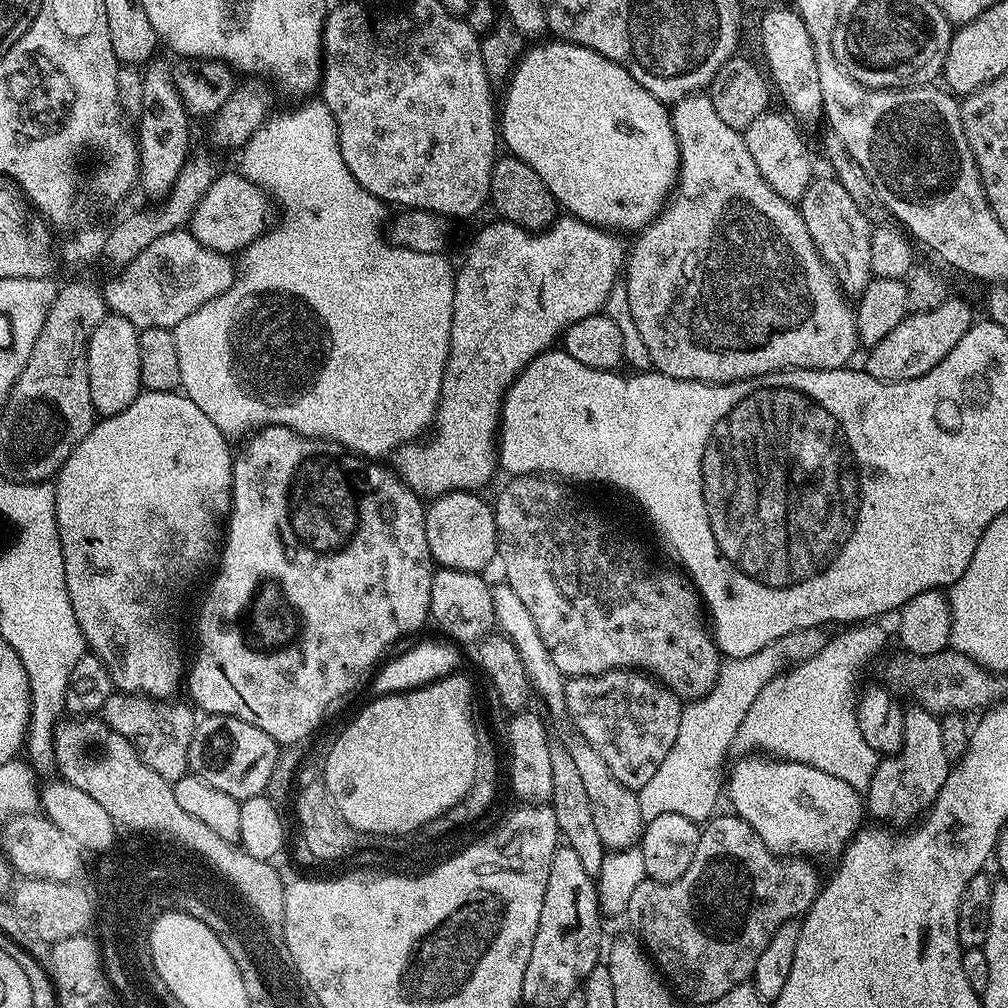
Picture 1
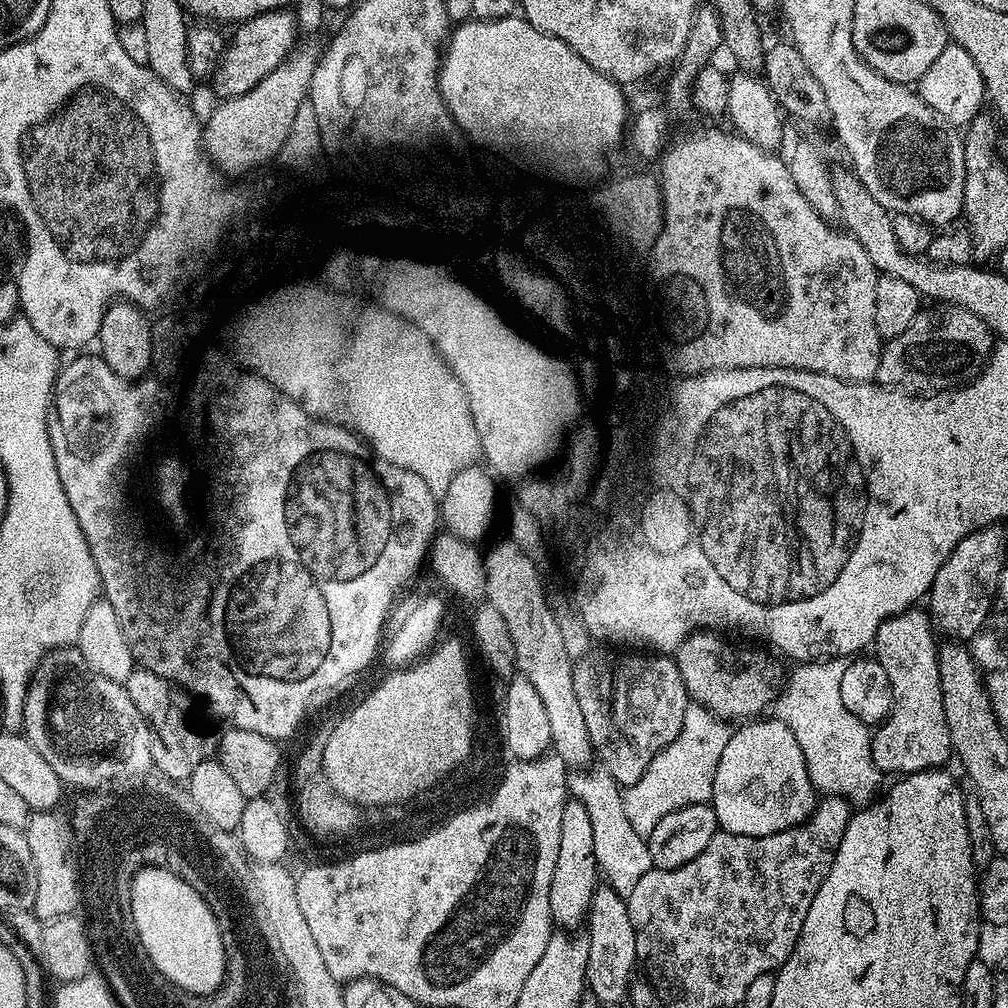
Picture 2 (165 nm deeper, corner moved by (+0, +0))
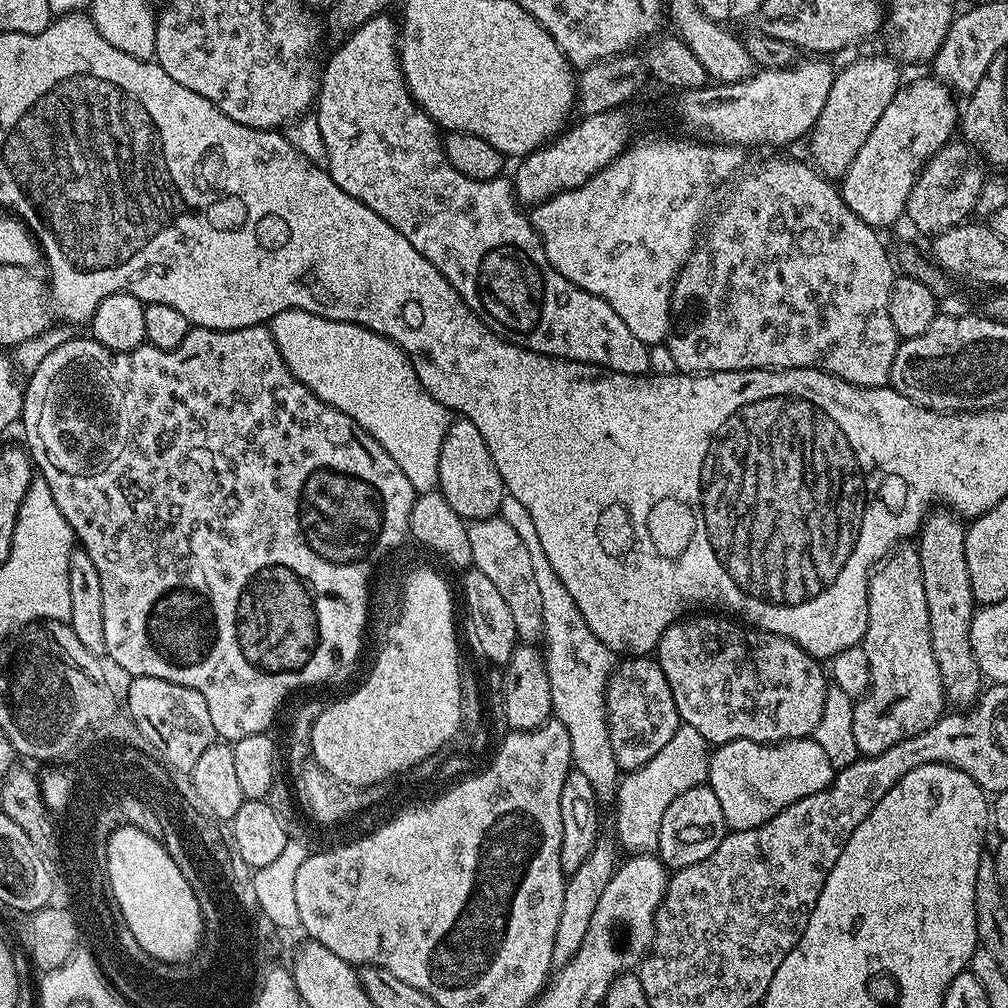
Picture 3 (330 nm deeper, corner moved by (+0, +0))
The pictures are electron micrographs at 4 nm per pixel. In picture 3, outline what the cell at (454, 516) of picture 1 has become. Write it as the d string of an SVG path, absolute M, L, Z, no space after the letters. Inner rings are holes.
M456 418L446 430L438 458L438 490L450 502L450 510L465 522L485 520L501 511L506 501L502 474L498 474L498 466L494 466L494 458L490 458L490 450L474 422Z

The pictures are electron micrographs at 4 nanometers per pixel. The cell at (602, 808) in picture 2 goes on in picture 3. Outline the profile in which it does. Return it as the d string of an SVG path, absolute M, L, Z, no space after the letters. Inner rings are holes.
M517 507L515 511L516 516L514 515L512 525L518 538L522 538L527 552L530 553L538 595L542 598L542 626L544 627L542 645L544 644L545 648L542 655L550 678L552 716L560 720L562 726L566 726L566 734L570 734L570 750L575 771L586 774L590 786L594 786L597 801L611 801L618 783L618 769L614 750L610 750L604 691L608 685L608 677L612 675L614 653L597 638L594 630L590 630L590 626L586 626L586 618L582 618L582 610L574 606L574 598L570 598L566 586L562 586L562 578L554 574L550 561L542 550L542 542L538 542L534 522L528 520L526 510Z

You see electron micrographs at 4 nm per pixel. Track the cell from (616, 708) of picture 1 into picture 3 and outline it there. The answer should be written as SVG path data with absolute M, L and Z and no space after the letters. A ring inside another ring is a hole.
M640 654L635 658L624 658L615 665L612 675L608 677L608 685L604 691L604 709L608 715L608 733L610 734L610 750L614 750L616 767L621 773L635 772L636 769L646 766L670 738L680 729L682 723L678 714L678 706L674 706L674 694L670 694L670 684L662 674L660 665L655 659Z

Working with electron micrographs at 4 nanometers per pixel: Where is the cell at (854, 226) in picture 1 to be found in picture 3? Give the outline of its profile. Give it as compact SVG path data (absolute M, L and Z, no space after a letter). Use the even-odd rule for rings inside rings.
M881 54L864 56L833 75L830 94L826 94L826 106L822 106L822 114L818 114L818 120L806 140L812 151L811 163L821 176L842 178L846 170L850 170L850 162L854 162L862 142L870 138L874 122L882 118L882 110L890 106L894 94L902 86L899 70L897 61Z

